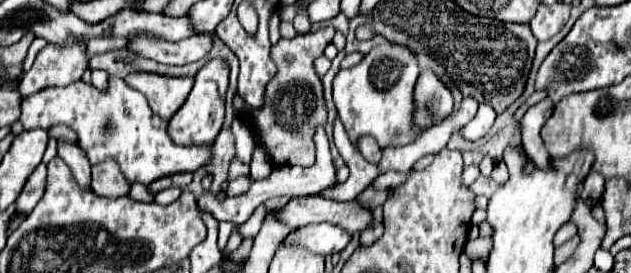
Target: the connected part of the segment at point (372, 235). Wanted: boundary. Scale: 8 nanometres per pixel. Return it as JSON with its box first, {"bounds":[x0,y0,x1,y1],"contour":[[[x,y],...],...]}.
{"bounds":[360,226,384,246],"contour":[[[382,226],[364,230],[364,232],[360,234],[360,246],[370,246],[370,244],[374,244],[382,234],[384,234],[384,228],[382,228]]]}

